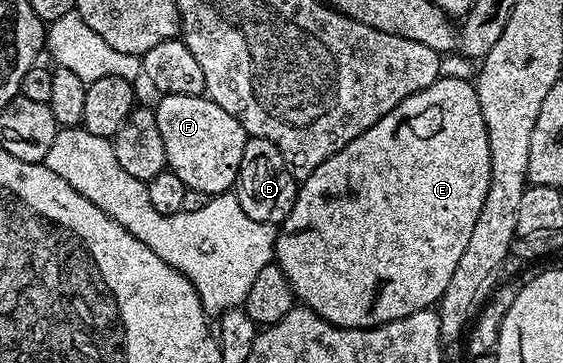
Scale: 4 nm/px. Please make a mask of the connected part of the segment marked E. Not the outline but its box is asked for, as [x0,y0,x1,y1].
[274,76,490,328]

